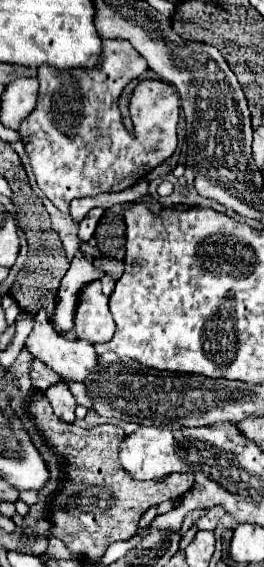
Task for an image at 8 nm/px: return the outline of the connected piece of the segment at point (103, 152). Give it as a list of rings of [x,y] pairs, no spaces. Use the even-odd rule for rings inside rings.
[[[102,40],[102,46],[104,52],[92,72],[56,72],[48,66],[38,68],[38,106],[18,130],[38,186],[64,214],[68,214],[74,198],[126,190],[152,170],[144,148],[128,134],[118,110],[118,98],[124,86],[144,74],[148,64],[132,44],[124,40]],[[98,80],[100,98],[94,90],[94,82]]]

